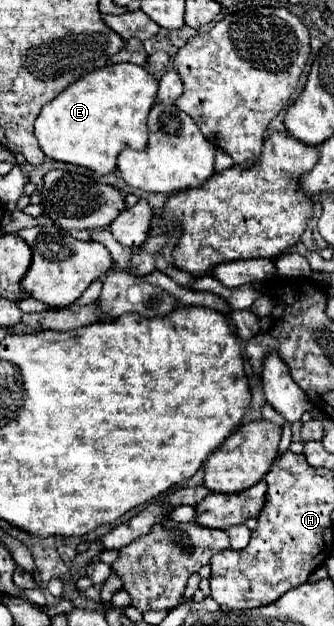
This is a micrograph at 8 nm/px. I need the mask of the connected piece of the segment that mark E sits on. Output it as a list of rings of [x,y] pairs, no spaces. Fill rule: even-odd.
[[[111,64],[99,72],[89,72],[41,108],[35,120],[39,146],[51,160],[77,164],[97,174],[111,174],[117,168],[121,150],[147,148],[147,114],[155,104],[157,88],[155,76],[137,64]]]

